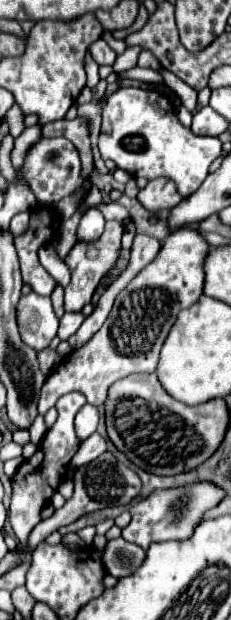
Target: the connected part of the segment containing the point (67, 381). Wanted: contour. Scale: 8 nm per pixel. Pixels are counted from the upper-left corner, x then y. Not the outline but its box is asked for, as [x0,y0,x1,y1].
[38,228,210,416]

